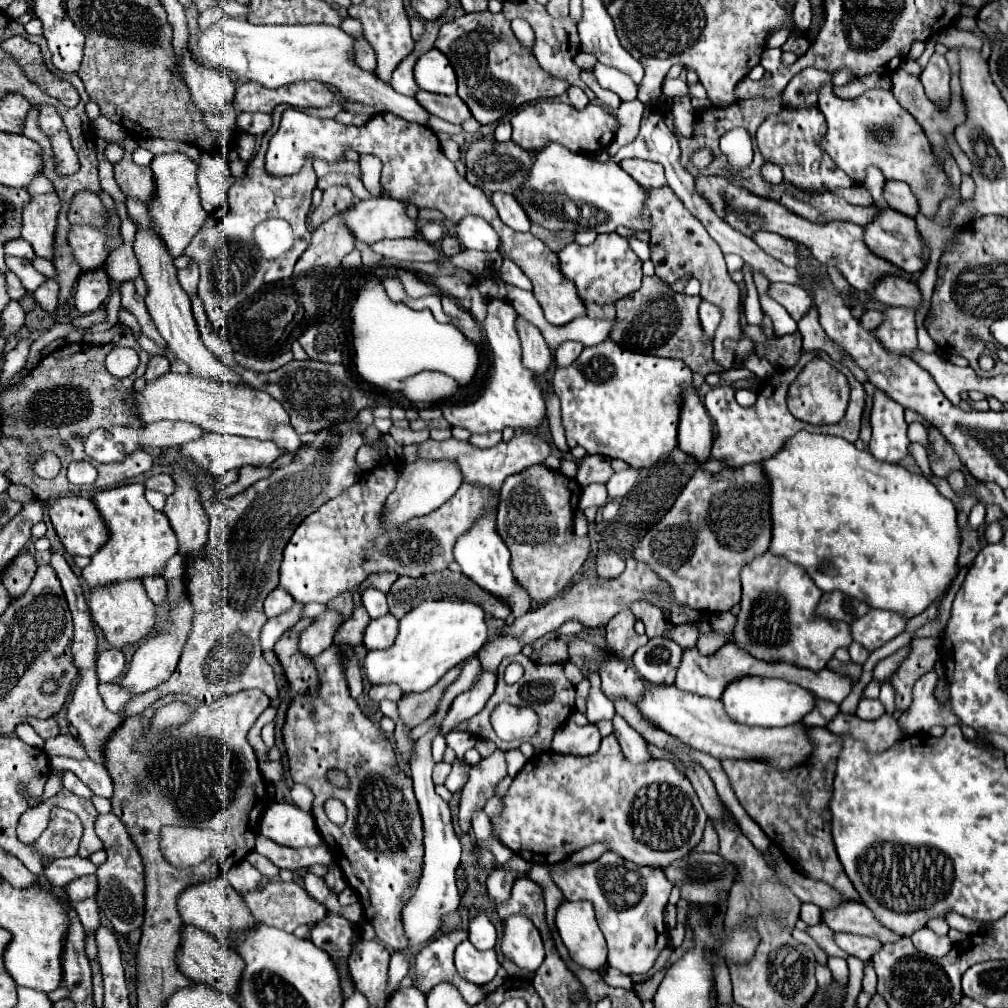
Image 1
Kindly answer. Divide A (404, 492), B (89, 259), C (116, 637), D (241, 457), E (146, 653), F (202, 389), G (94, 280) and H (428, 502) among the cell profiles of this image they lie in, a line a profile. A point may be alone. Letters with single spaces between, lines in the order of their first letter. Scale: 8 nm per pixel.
A H
B
C
D
E
F
G

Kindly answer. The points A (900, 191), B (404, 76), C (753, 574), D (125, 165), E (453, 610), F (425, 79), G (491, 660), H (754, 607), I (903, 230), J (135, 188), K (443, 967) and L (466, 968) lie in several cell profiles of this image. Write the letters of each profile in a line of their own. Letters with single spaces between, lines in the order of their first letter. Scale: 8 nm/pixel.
A
B
C H
D J
E
F
G
I
K
L

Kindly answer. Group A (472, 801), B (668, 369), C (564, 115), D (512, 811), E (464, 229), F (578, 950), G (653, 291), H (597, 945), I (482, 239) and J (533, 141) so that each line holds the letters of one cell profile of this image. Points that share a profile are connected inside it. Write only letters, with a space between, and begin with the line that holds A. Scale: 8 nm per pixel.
A
B
C J
D
E I
F H
G

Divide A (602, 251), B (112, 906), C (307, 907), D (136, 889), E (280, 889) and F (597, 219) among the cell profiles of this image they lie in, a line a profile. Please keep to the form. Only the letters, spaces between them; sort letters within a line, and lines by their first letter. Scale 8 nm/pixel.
A
B D
C E
F

